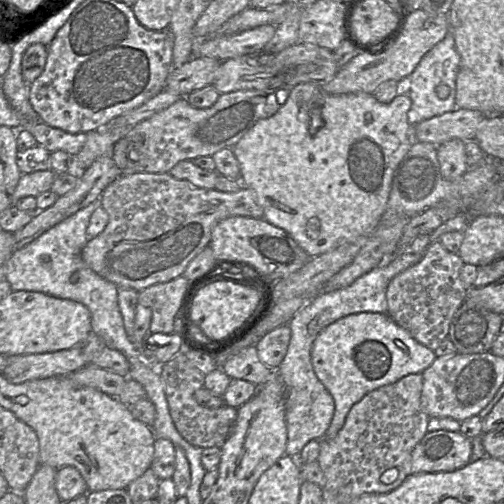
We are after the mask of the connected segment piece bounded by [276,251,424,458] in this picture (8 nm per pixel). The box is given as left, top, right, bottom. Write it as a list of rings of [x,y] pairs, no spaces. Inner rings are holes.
[[[401,251],[391,256],[382,265],[362,275],[347,287],[317,293],[289,321],[290,343],[282,363],[276,370],[276,374],[286,386],[285,420],[288,440],[285,455],[297,458],[308,442],[323,439],[334,416],[334,400],[317,378],[312,366],[311,350],[317,336],[330,324],[352,314],[361,312],[387,314],[386,290],[389,282],[403,268],[416,264],[423,254],[424,252],[415,254]]]

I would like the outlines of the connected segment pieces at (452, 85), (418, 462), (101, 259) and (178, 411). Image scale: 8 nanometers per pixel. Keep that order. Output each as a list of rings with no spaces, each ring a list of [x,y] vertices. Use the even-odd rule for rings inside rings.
[[[449,30],[446,36],[422,57],[410,76],[401,80],[403,92],[407,93],[411,100],[407,120],[412,127],[421,121],[458,108],[455,104],[455,92],[459,65],[460,56],[455,47],[454,35]],[[439,84],[446,84],[449,87],[449,95],[445,99],[439,99],[435,95],[435,86]]]
[[[428,432],[412,451],[411,474],[452,472],[470,463],[471,440],[460,432]]]
[[[169,172],[124,174],[105,188],[99,205],[108,213],[108,223],[99,235],[87,242],[82,257],[94,272],[118,288],[137,292],[181,276],[191,260],[208,246],[212,229],[219,221],[232,216],[263,218],[264,215],[256,193],[250,188],[241,187],[236,192],[198,188],[172,177]]]
[[[183,351],[157,369],[165,384],[170,416],[180,435],[196,447],[221,448],[232,431],[238,409],[227,404],[210,409],[197,403],[194,393],[204,387],[205,375],[189,361]]]

